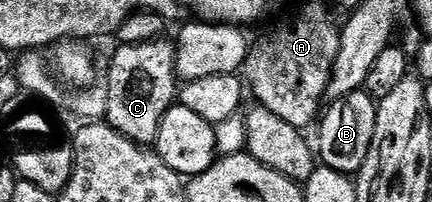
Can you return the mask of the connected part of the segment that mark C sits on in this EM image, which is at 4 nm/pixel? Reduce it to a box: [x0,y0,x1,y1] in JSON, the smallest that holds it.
[105,39,180,147]

